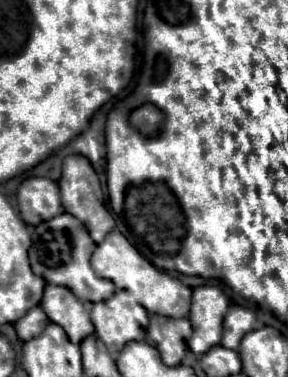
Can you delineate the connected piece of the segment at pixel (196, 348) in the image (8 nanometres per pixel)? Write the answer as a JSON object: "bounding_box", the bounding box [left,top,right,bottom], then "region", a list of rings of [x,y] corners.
{"bounding_box":[187,286,229,356],"region":[[[219,286],[193,288],[193,304],[189,314],[193,336],[187,340],[187,346],[193,354],[201,356],[221,342],[223,320],[227,312],[229,312],[229,298]]]}

